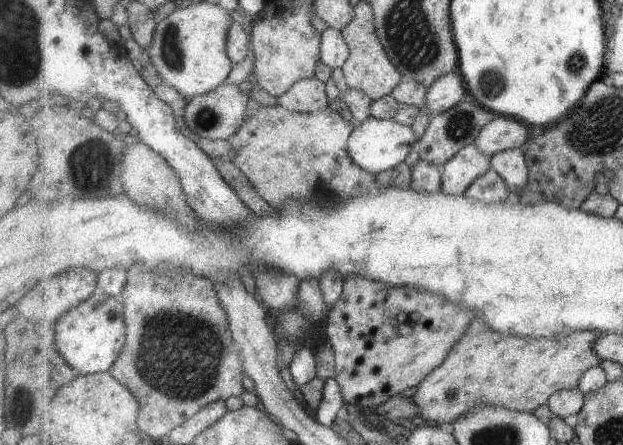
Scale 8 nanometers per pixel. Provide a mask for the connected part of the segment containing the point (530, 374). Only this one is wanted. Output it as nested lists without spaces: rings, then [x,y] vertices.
[[[477,317],[467,328],[466,334],[453,346],[448,358],[412,394],[412,402],[419,407],[420,416],[438,426],[455,424],[467,414],[490,407],[502,407],[511,411],[534,413],[537,408],[548,405],[548,401],[564,389],[578,387],[581,378],[590,369],[599,367],[601,359],[593,349],[593,344],[601,333],[578,331],[570,336],[557,336],[541,340],[513,337],[490,330],[487,320]]]

